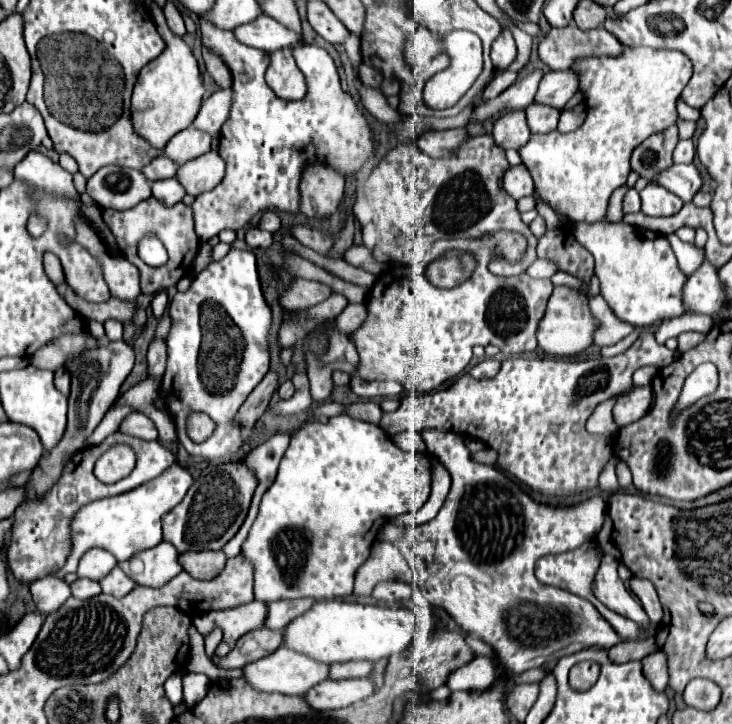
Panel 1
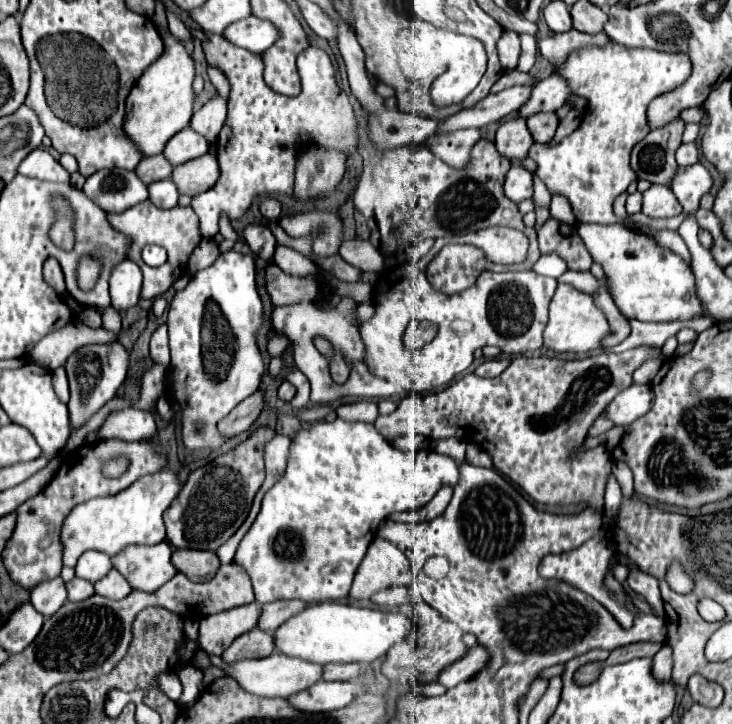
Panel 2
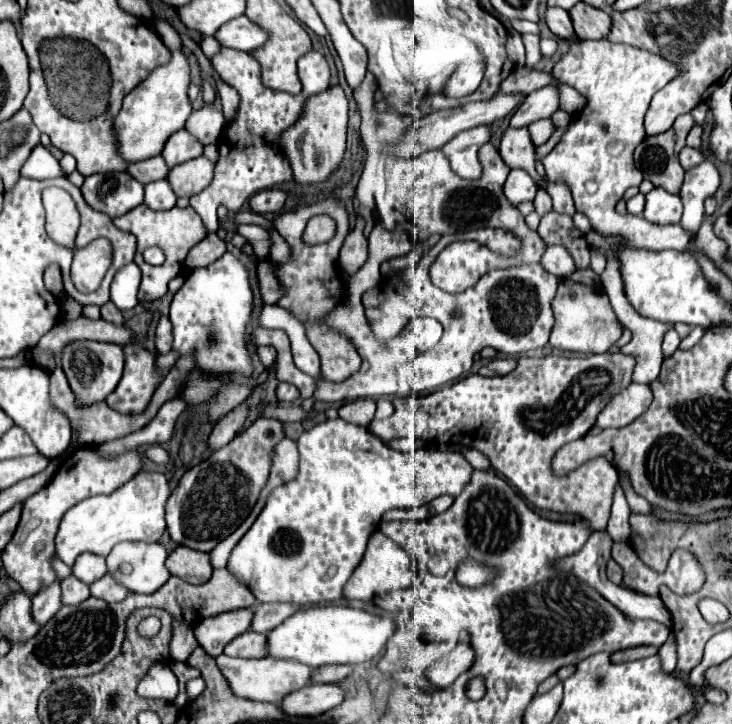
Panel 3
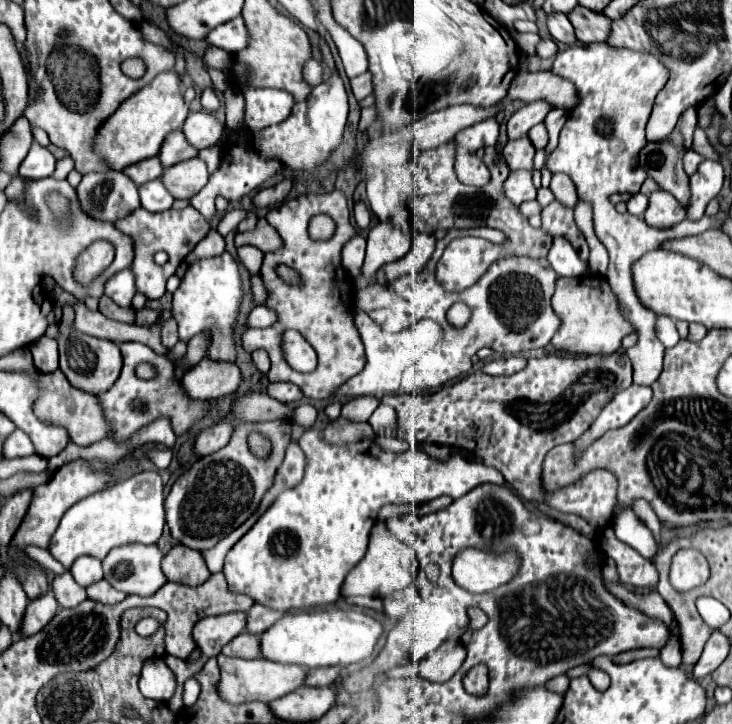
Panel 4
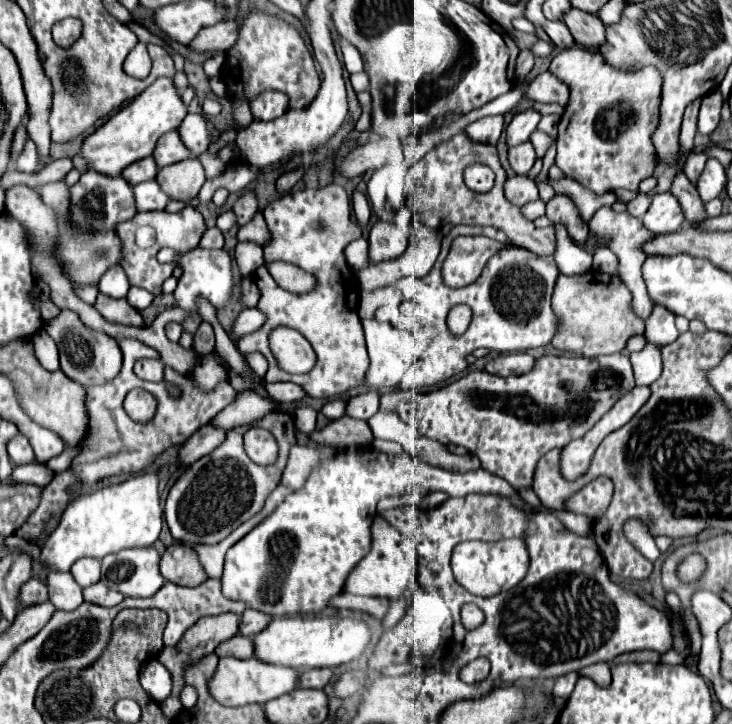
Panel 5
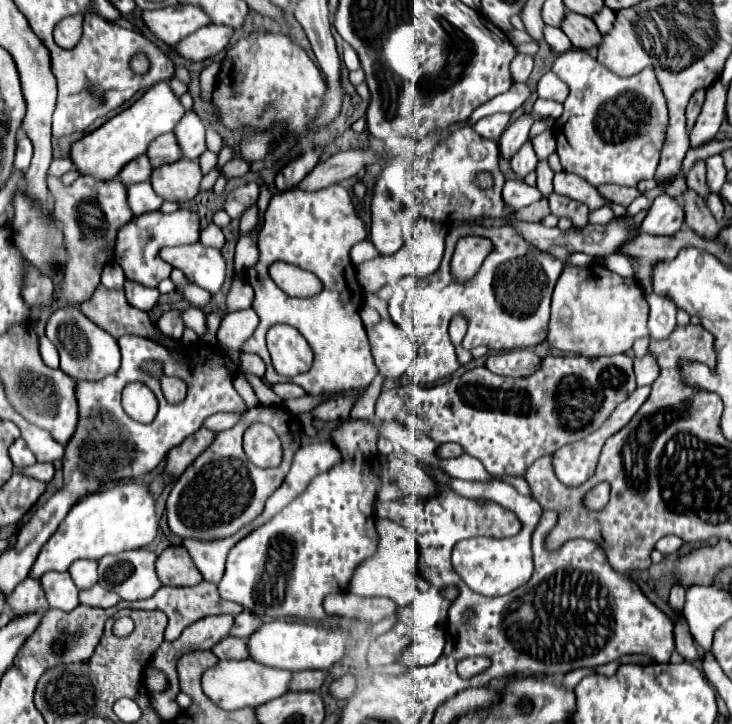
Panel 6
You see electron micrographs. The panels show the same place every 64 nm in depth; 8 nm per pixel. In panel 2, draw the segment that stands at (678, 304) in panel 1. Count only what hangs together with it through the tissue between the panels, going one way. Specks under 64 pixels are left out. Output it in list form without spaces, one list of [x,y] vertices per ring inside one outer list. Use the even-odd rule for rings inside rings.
[[[578,224],[580,236],[594,258],[604,268],[612,298],[626,318],[644,322],[672,322],[706,316],[706,310],[696,294],[692,266],[672,250],[652,244],[644,234],[634,234],[624,226]]]

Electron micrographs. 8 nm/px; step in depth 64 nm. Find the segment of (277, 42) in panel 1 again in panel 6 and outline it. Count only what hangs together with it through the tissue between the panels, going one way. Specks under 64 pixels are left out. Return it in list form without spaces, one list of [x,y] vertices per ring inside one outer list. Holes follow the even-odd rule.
[[[208,24],[200,30],[192,32],[178,44],[174,44],[174,50],[190,62],[202,62],[202,60],[208,60],[208,58],[216,56],[218,52],[222,52],[228,46],[230,36],[232,36],[230,28]]]

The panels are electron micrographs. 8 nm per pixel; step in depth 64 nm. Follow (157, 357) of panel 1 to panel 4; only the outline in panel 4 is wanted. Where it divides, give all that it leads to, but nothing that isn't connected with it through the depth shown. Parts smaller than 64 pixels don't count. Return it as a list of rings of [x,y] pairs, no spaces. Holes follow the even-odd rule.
[[[172,318],[172,320],[164,322],[164,328],[162,328],[162,344],[166,348],[172,348],[176,342],[178,342],[178,324]]]

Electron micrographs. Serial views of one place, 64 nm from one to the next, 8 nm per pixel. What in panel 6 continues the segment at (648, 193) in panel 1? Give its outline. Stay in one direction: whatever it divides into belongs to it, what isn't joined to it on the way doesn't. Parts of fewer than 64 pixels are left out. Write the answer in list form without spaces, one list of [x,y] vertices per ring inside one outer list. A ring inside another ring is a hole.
[[[662,194],[652,202],[648,216],[644,218],[642,232],[656,236],[672,236],[682,228],[682,224],[684,224],[684,208],[670,196]]]

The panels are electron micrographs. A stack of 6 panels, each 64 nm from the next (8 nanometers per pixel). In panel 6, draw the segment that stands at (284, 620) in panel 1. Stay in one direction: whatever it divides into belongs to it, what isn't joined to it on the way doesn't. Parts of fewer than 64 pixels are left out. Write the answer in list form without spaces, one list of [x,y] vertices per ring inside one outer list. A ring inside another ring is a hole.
[[[242,612],[242,614],[238,614],[236,618],[234,618],[234,626],[232,626],[232,630],[230,630],[230,636],[236,636],[236,638],[248,638],[248,636],[252,636],[252,632],[256,632],[256,628],[260,626],[262,622],[260,622],[260,618],[258,616],[254,616],[254,614],[250,614],[250,612]]]

